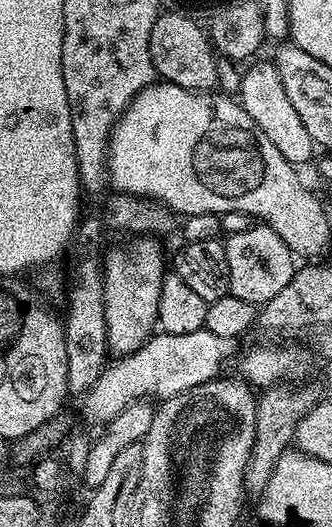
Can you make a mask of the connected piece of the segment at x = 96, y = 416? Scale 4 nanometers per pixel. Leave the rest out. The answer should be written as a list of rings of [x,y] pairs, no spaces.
[[[206,328],[190,331],[190,335],[157,332],[138,351],[116,357],[104,366],[98,383],[83,394],[80,413],[90,424],[103,427],[130,403],[182,395],[182,391],[190,391],[190,387],[217,380],[221,376],[220,368],[232,356],[232,360],[237,356],[236,345],[237,338],[222,339],[222,335],[213,335]]]

